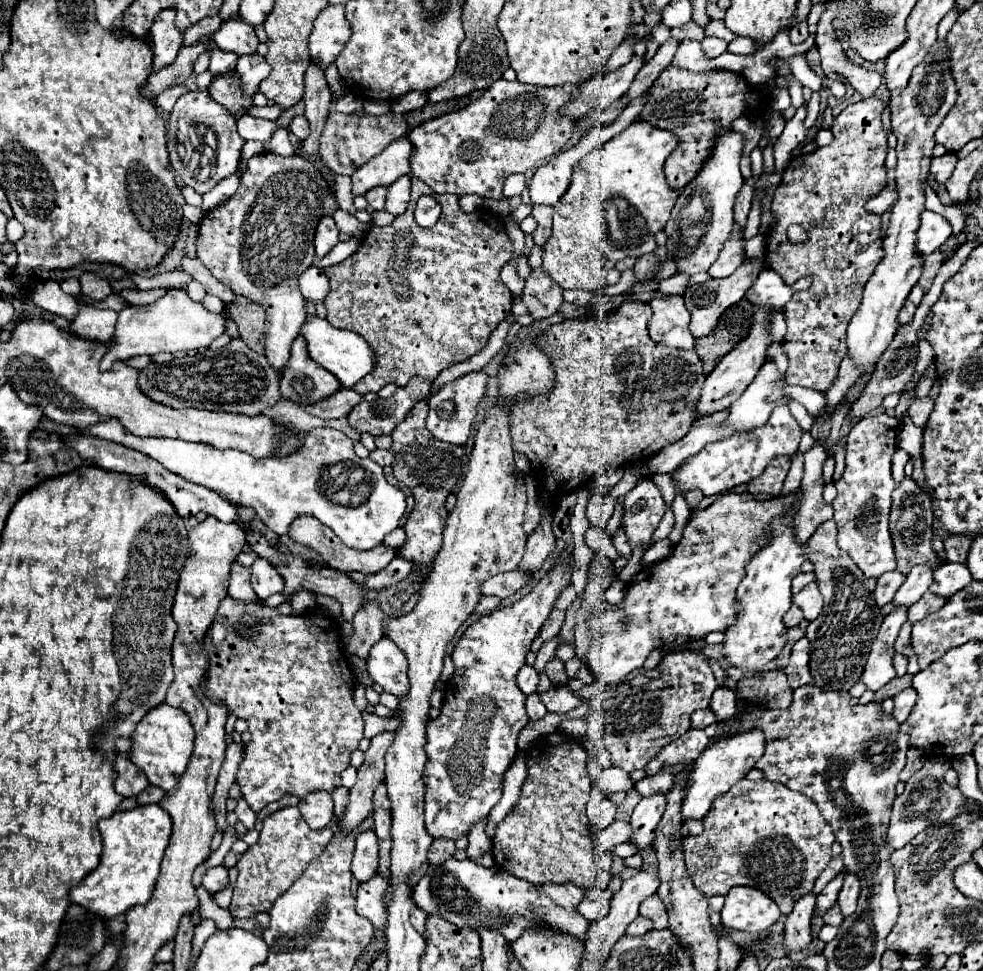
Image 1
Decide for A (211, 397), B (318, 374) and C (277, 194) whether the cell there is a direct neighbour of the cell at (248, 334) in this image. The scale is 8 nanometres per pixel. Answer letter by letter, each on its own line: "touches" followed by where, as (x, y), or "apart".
A: touches (250, 347)
B: apart
C: touches (265, 316)

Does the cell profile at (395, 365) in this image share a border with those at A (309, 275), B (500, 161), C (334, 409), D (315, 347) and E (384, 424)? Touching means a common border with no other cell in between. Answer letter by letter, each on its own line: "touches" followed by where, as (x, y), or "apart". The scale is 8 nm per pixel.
A: touches (329, 285)
B: touches (432, 189)
C: touches (357, 392)
D: touches (364, 341)
E: touches (416, 377)

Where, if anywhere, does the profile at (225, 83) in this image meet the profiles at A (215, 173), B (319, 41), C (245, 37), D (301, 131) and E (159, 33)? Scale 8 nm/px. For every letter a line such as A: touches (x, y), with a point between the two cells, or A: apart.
A: touches (220, 104)
B: apart
C: apart
D: apart
E: apart

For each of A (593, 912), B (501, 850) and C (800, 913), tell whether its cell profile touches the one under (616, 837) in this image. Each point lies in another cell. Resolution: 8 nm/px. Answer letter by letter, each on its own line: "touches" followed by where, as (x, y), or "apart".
A: apart
B: touches (592, 842)
C: apart

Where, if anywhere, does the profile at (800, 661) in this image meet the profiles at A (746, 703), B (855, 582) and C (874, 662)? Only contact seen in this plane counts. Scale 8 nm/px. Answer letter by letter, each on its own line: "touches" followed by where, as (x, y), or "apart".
A: touches (788, 680)
B: touches (809, 659)
C: apart

